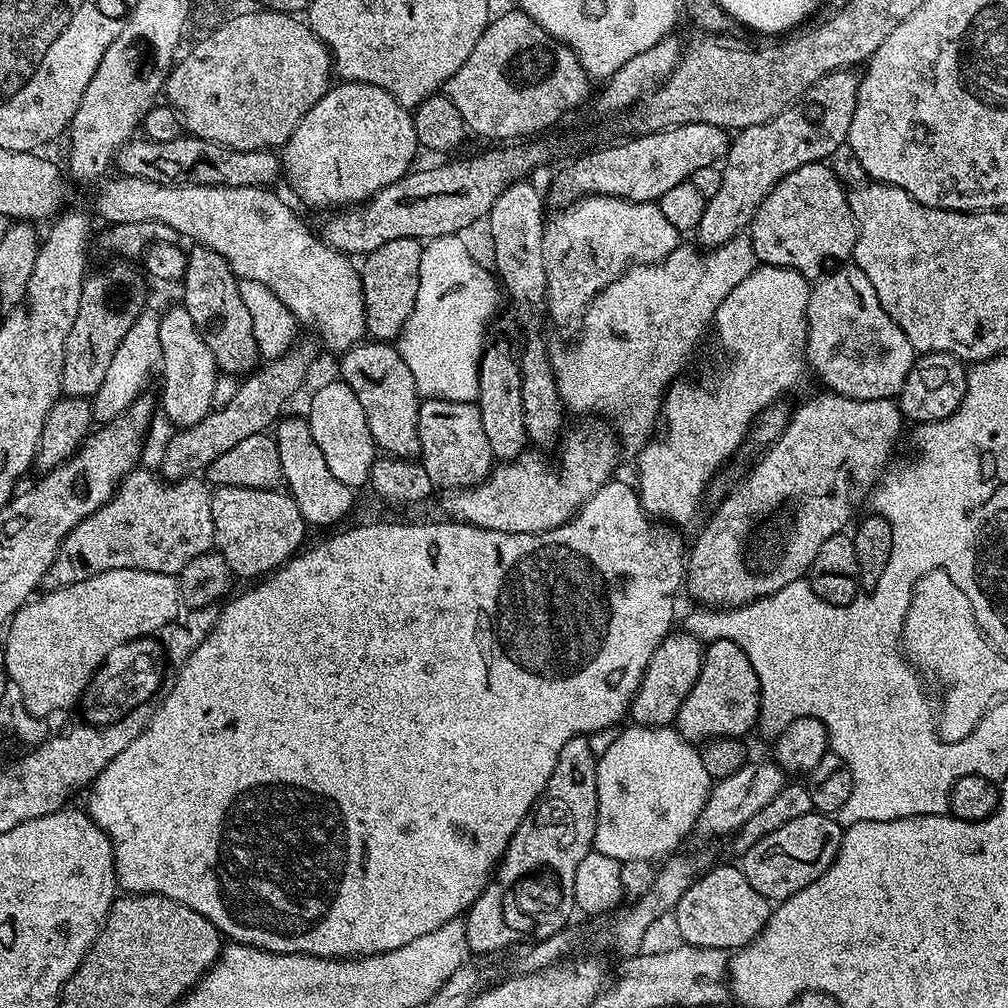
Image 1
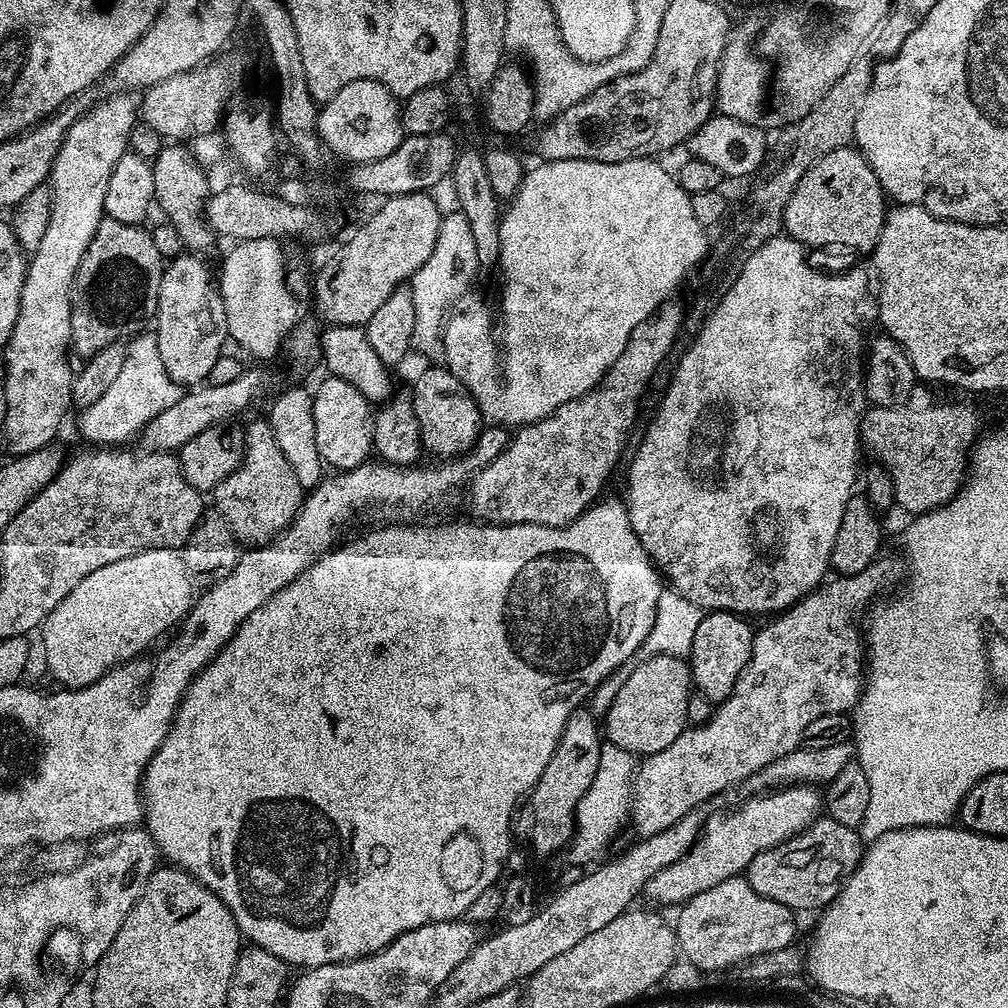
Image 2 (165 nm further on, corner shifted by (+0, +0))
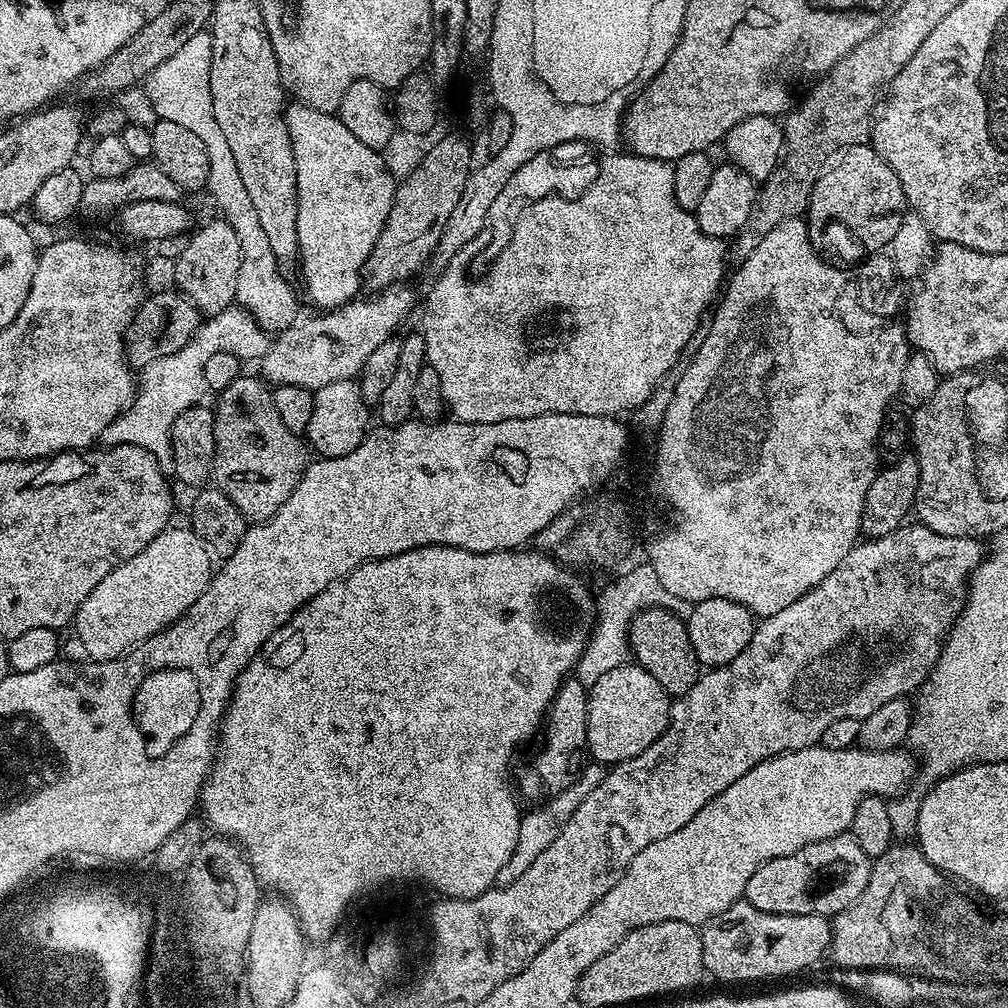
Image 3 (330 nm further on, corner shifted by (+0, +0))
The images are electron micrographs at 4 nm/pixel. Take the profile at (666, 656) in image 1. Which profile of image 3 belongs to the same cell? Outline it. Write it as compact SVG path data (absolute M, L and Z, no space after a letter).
M629 662L602 674L588 693L588 750L597 764L615 766L621 760L640 756L668 728L670 697L641 664Z

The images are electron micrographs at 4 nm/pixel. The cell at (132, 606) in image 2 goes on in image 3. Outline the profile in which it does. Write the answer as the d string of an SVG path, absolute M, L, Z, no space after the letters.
M191 527L165 528L146 550L122 562L82 602L74 617L74 629L88 660L116 660L144 640L169 628L202 598L214 575L213 553Z

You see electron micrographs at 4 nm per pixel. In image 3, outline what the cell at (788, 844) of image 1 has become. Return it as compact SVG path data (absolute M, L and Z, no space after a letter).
M850 834L810 842L802 850L794 850L794 854L758 866L750 874L750 882L746 882L743 899L770 914L818 914L833 918L846 911L866 890L872 863L866 850Z

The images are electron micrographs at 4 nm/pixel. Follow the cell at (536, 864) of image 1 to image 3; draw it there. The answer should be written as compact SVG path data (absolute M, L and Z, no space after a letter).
M575 678L565 679L546 713L546 727L551 731L551 739L543 741L547 751L539 751L538 754L543 758L540 772L544 772L544 780L548 780L552 788L566 790L586 767L586 757L589 755L588 693L589 689L584 688L582 682Z

